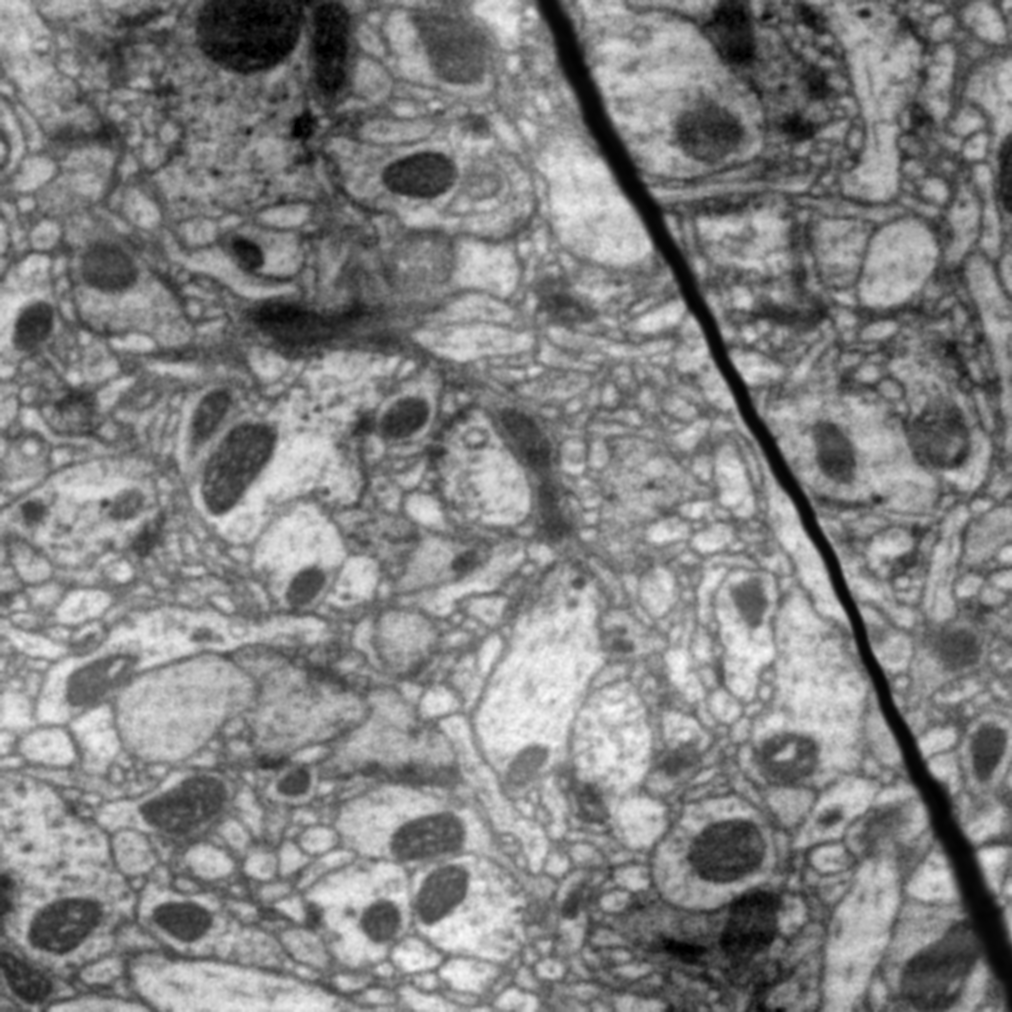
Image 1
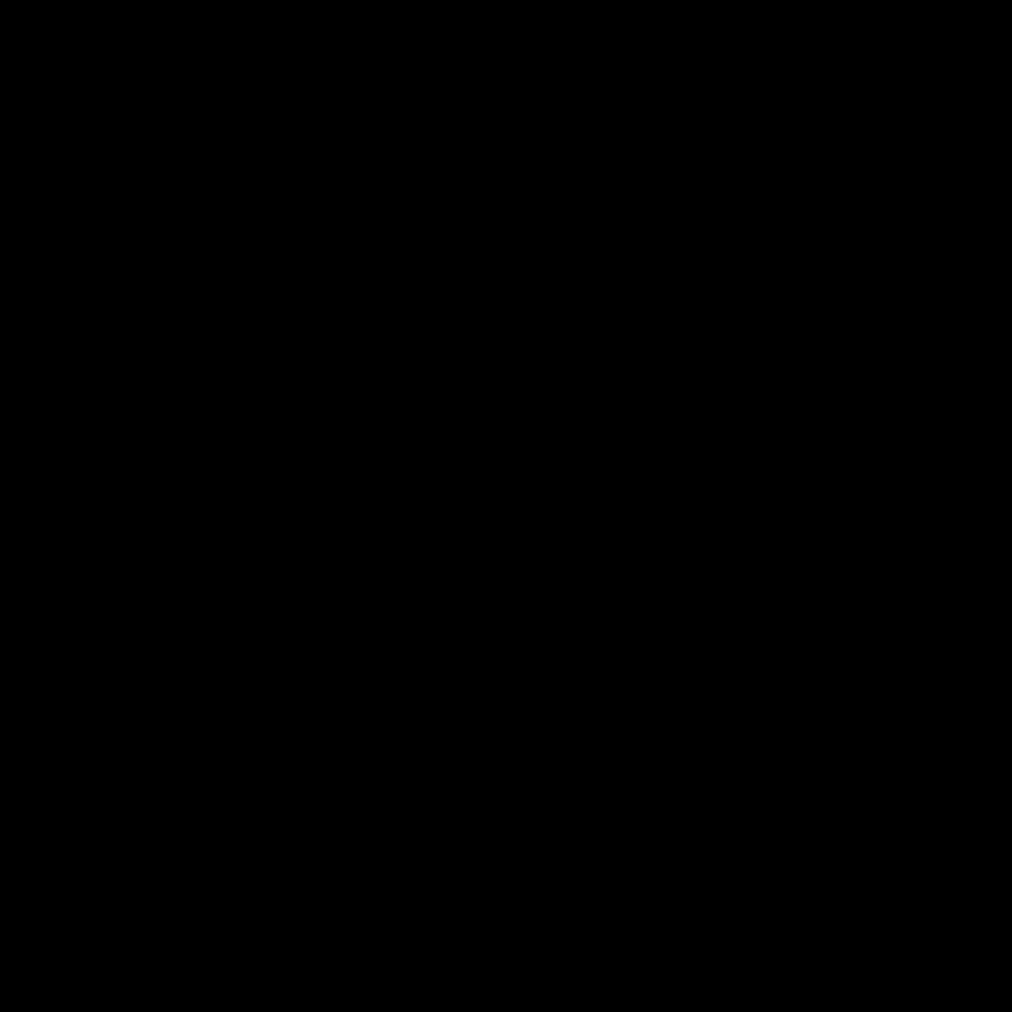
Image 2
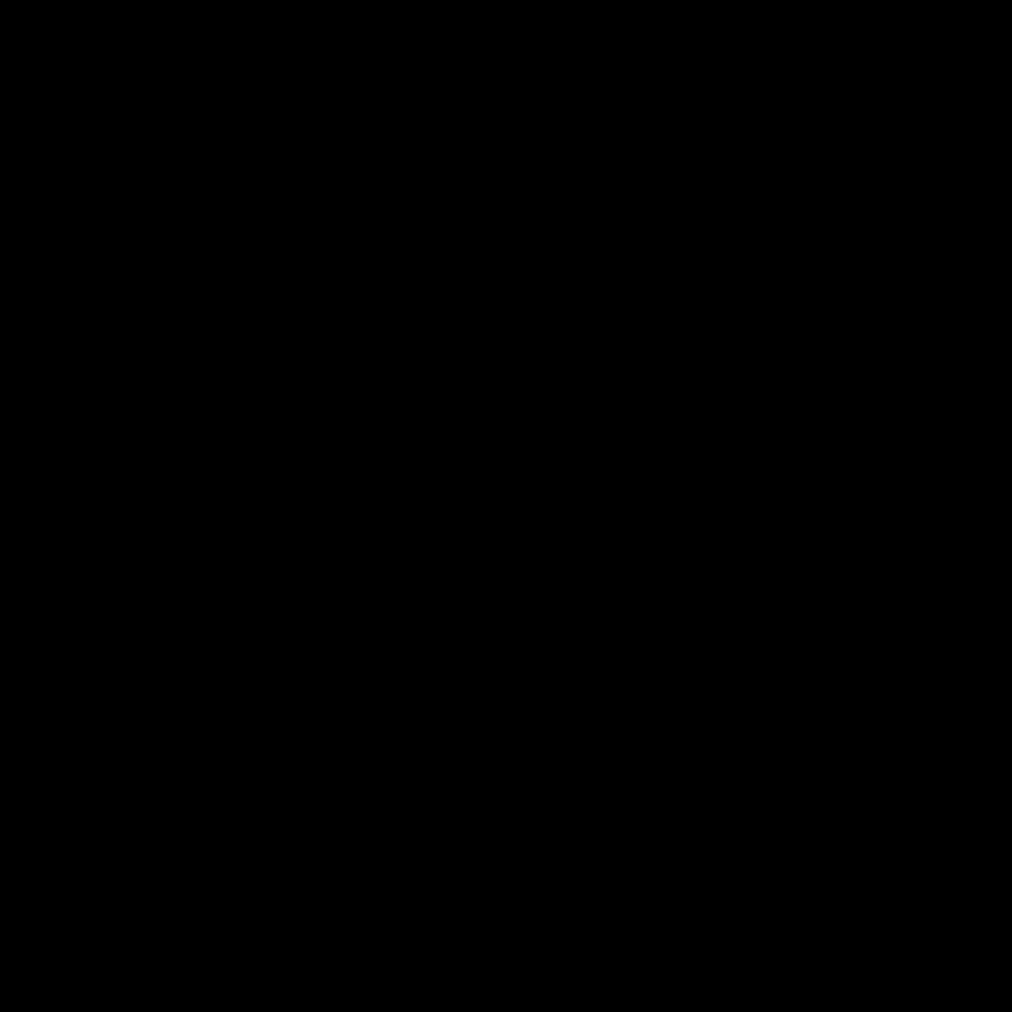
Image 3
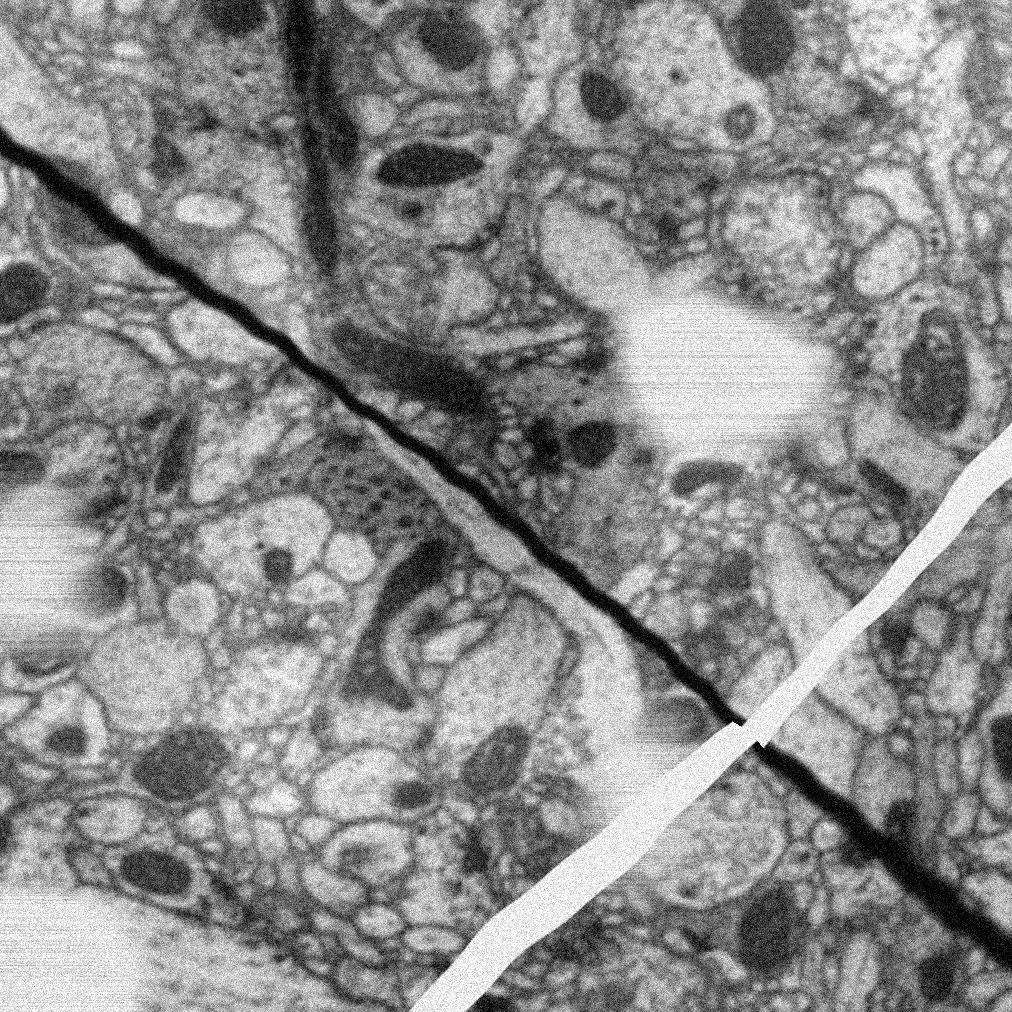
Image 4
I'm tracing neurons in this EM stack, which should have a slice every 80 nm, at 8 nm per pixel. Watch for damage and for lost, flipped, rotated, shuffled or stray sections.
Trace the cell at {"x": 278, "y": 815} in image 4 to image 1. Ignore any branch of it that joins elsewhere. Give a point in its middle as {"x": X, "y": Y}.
{"x": 319, "y": 839}

